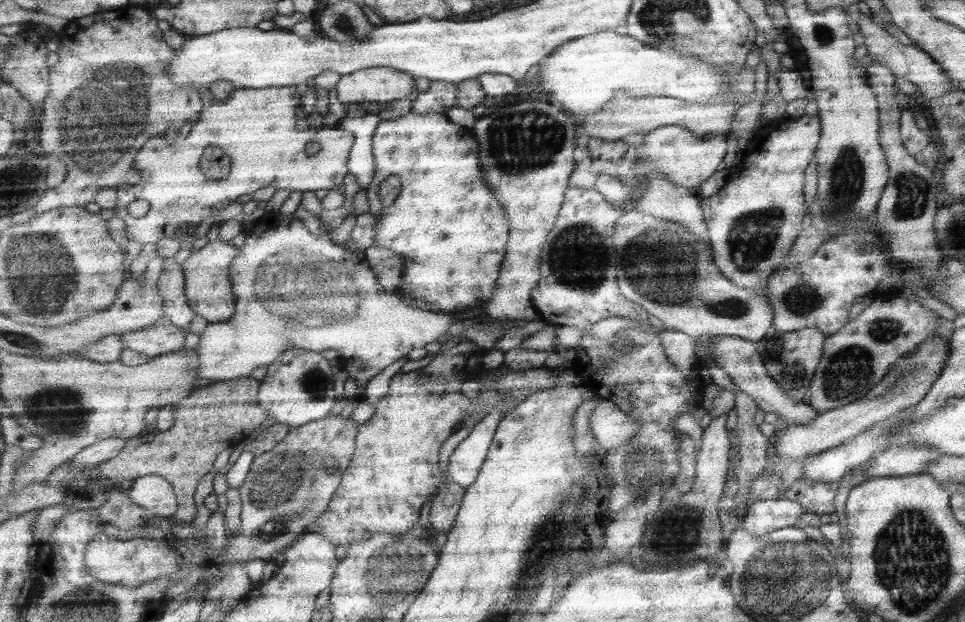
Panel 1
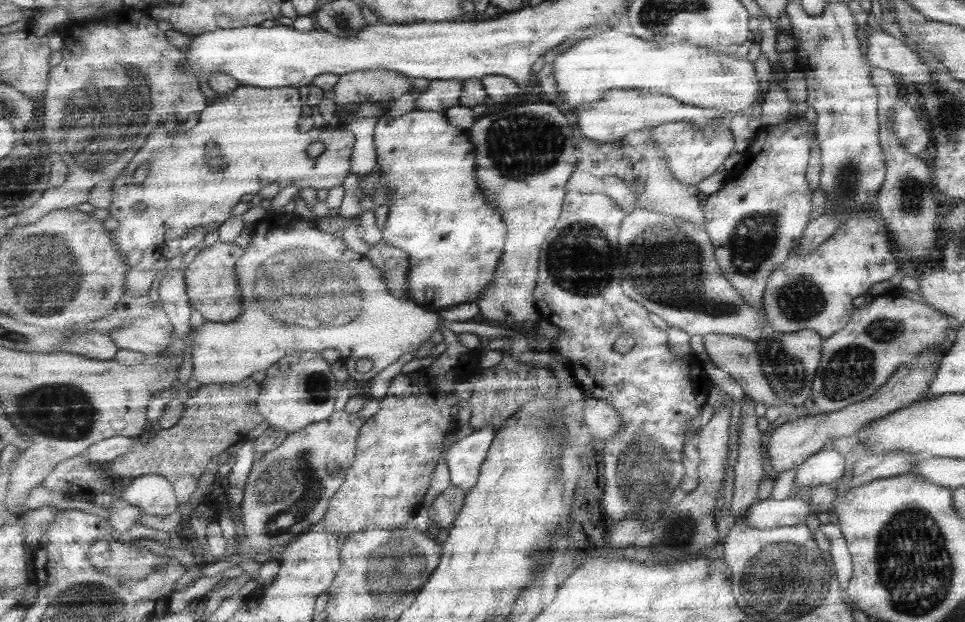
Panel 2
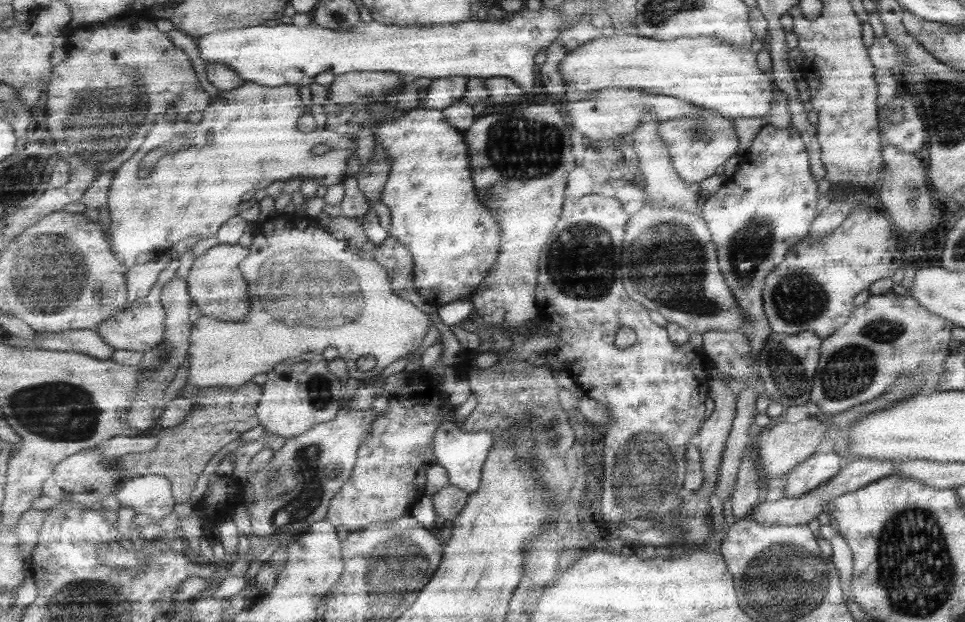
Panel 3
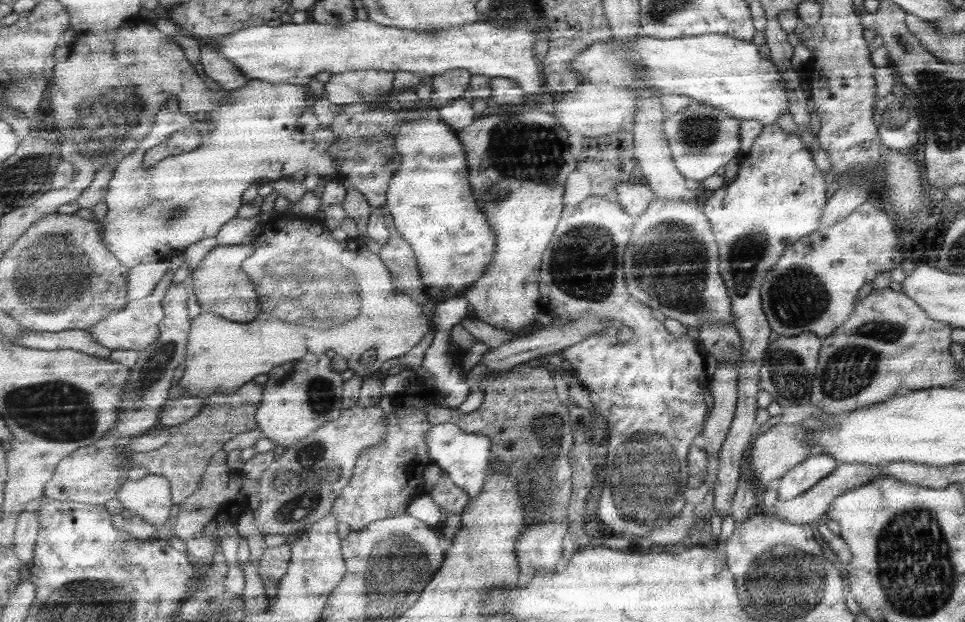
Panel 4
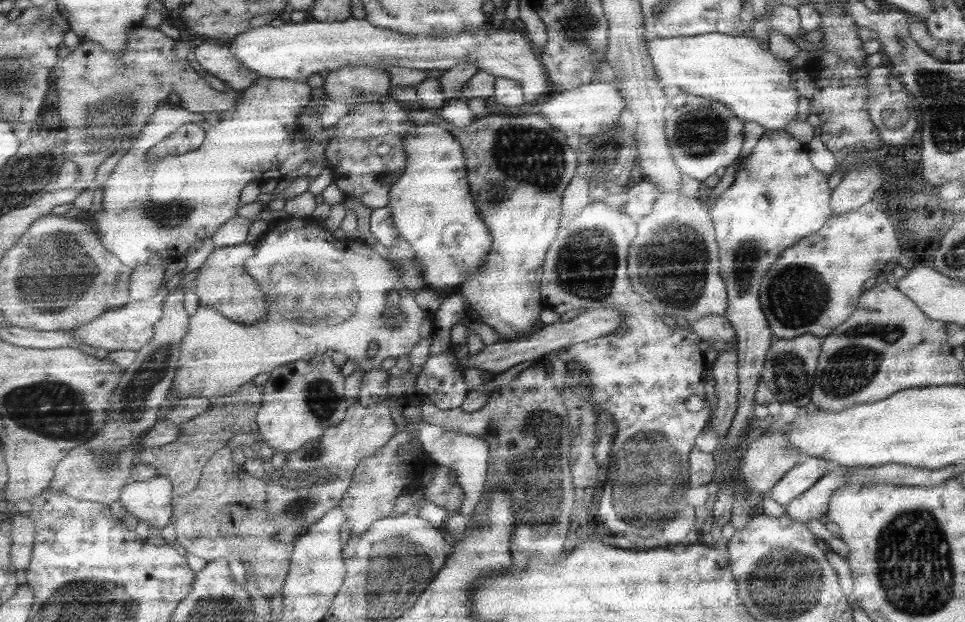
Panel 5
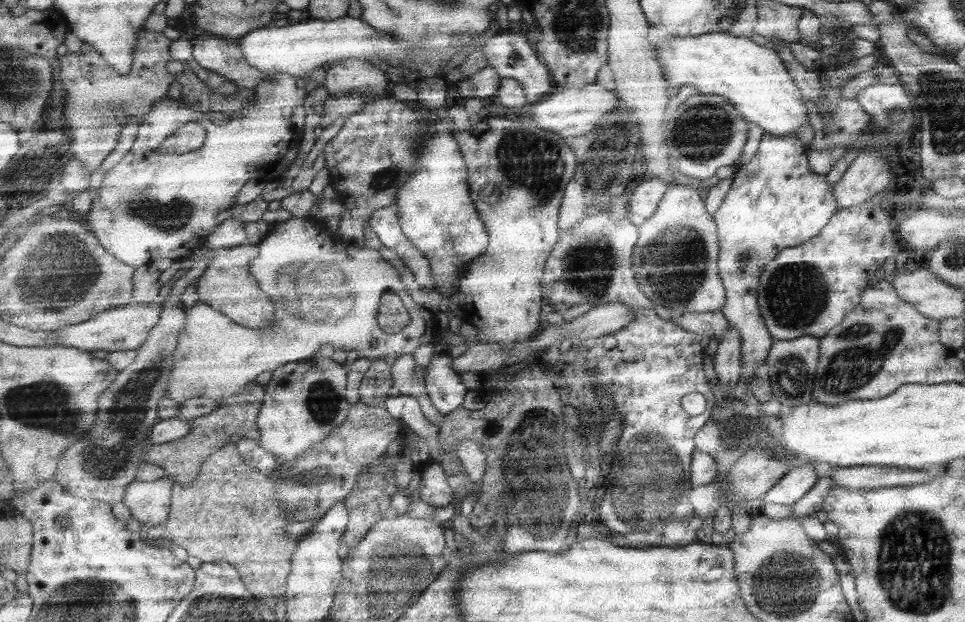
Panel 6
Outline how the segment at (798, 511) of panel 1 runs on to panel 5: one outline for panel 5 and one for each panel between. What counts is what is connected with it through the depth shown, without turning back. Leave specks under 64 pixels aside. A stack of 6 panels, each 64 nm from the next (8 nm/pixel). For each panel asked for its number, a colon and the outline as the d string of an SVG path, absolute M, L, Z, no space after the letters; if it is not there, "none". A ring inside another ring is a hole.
2: M783 498L783 500L759 500L757 504L749 506L745 514L745 522L751 528L767 530L767 528L781 528L781 526L799 526L805 522L807 516L815 514L811 500L805 498Z
3: M849 460L843 462L843 466L839 468L839 472L825 484L819 484L817 488L805 492L799 498L781 498L781 500L773 500L773 502L765 502L759 504L757 508L753 508L751 518L757 522L765 522L765 524L785 524L785 526L801 526L801 524L809 524L811 520L815 520L827 506L827 502L835 500L841 494L859 490L871 482L877 482L879 478L889 478L893 474L893 464L895 462L879 462L879 460Z
4: M837 464L837 468L829 474L823 476L815 486L811 486L807 492L803 492L801 496L795 496L791 500L785 502L775 502L775 512L769 516L777 516L787 520L789 524L811 524L811 522L819 522L823 514L827 514L829 504L833 502L833 498L837 498L841 492L869 484L871 480L875 480L879 476L879 466L863 466L863 464Z
5: M833 466L831 474L821 476L811 488L807 488L799 498L791 500L791 504L785 506L785 516L789 516L795 522L811 522L811 520L819 520L821 514L827 512L829 508L829 498L831 494L845 486L845 474L851 468L841 468L841 466Z

